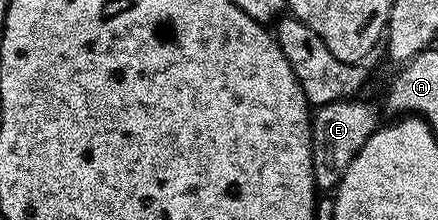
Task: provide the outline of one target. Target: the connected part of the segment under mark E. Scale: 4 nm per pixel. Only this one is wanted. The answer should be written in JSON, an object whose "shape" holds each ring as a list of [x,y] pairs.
{"shape":[[[343,99],[327,105],[319,105],[313,110],[310,119],[310,138],[312,139],[312,175],[315,186],[322,191],[337,190],[344,171],[348,171],[352,159],[364,147],[364,143],[380,128],[378,109],[370,101],[362,99]]]}

